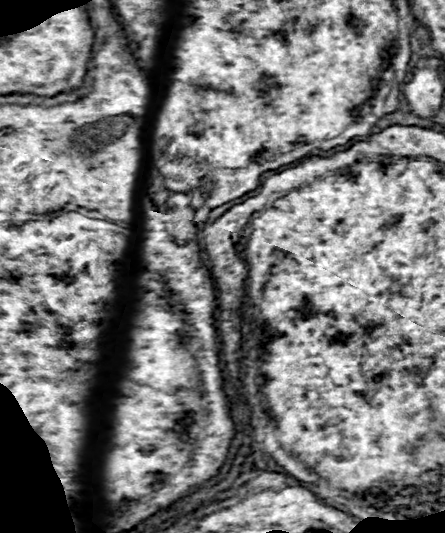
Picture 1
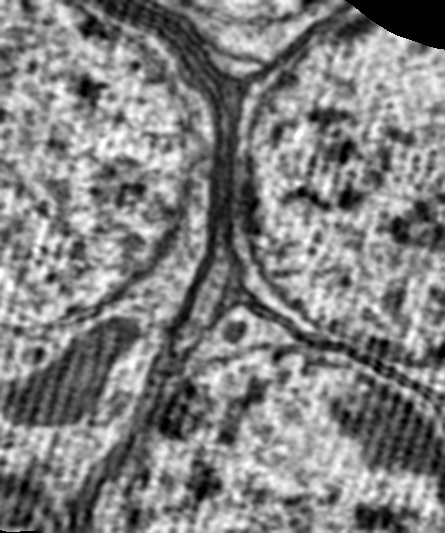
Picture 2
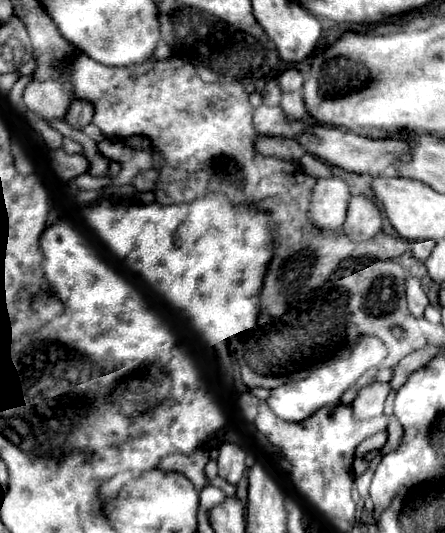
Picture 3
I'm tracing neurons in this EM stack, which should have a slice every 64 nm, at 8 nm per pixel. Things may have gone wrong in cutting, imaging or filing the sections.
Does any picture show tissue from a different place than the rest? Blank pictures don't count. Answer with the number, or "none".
3

